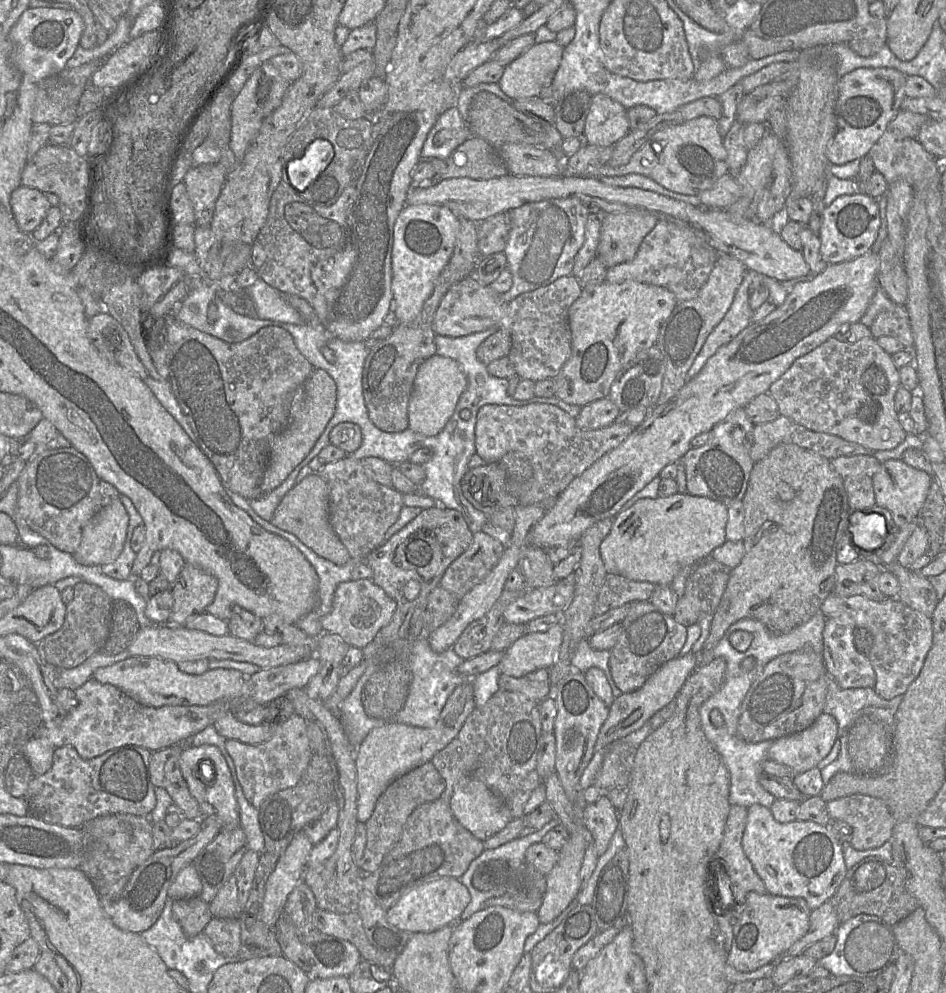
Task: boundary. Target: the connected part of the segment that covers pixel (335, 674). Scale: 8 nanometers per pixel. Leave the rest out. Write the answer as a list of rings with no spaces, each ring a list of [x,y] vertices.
[[[323,633],[316,639],[320,669],[304,687],[310,698],[324,702],[336,690],[341,677],[341,664],[349,648],[337,634]]]

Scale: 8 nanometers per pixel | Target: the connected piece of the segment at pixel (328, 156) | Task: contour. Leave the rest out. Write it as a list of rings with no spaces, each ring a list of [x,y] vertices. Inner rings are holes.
[[[316,139],[306,148],[302,157],[288,163],[287,173],[290,184],[299,192],[307,189],[327,168],[334,156],[332,144]]]

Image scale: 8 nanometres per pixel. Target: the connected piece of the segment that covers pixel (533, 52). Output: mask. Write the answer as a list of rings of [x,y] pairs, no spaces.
[[[556,41],[535,43],[523,54],[505,66],[498,85],[508,97],[523,99],[539,96],[543,89],[550,87],[560,65],[564,47]]]

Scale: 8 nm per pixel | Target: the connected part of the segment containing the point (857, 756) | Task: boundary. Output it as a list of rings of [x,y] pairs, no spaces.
[[[831,677],[828,678],[823,713],[833,716],[838,724],[838,757],[821,770],[824,785],[838,772],[848,772],[865,777],[886,774],[894,762],[893,726],[895,713],[903,695],[891,700],[880,698],[874,688],[843,689]]]

